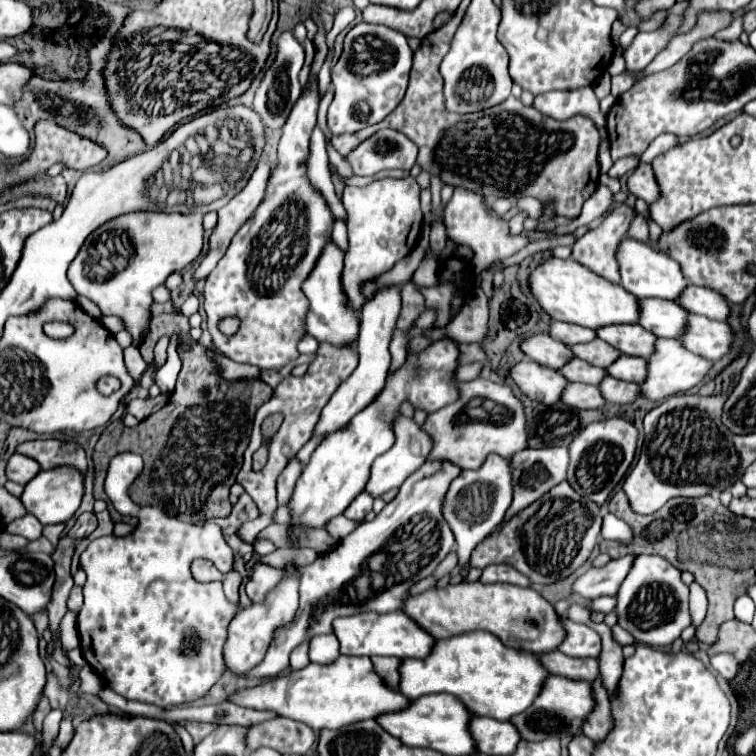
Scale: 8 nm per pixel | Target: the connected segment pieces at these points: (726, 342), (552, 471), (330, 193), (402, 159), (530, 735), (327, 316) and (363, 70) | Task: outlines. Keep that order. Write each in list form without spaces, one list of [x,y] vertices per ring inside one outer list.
[[[690,315],[688,327],[684,327],[684,335],[680,335],[680,343],[684,343],[684,349],[704,359],[718,361],[730,349],[732,333],[724,321],[712,321],[702,315]]]
[[[544,447],[544,449],[524,449],[518,451],[512,457],[512,475],[514,475],[514,501],[508,509],[508,515],[504,521],[508,521],[512,515],[540,499],[544,493],[548,493],[554,485],[562,483],[566,479],[568,469],[568,449],[566,447]]]
[[[318,126],[314,128],[312,137],[310,137],[310,153],[308,153],[308,159],[306,159],[306,167],[308,167],[310,183],[320,191],[320,195],[324,197],[332,215],[346,221],[342,201],[336,197],[334,185],[332,185],[332,179],[330,179],[330,161],[328,161],[328,153],[326,153],[324,133],[320,131]]]
[[[382,129],[364,143],[360,143],[350,155],[354,175],[376,175],[384,169],[410,171],[416,163],[416,145],[400,131]]]
[[[550,675],[548,681],[544,681],[544,687],[540,689],[540,697],[536,697],[536,703],[532,703],[528,711],[516,715],[516,719],[510,719],[510,723],[518,729],[520,737],[526,741],[540,741],[550,735],[574,737],[582,731],[582,723],[592,709],[594,709],[594,695],[588,681],[572,681]]]
[[[330,239],[330,243],[324,245],[324,251],[320,253],[320,259],[316,261],[316,267],[312,269],[312,273],[308,275],[308,279],[302,283],[304,295],[310,303],[308,315],[304,319],[304,327],[306,333],[312,337],[318,337],[320,341],[328,341],[332,345],[350,345],[356,341],[358,335],[358,321],[360,321],[360,313],[354,311],[348,301],[346,295],[342,291],[342,263],[344,253],[342,249]]]
[[[358,23],[352,27],[344,41],[344,53],[340,55],[338,63],[332,69],[332,83],[334,83],[334,99],[328,107],[328,129],[332,135],[344,135],[344,133],[356,133],[368,125],[380,123],[394,107],[402,101],[406,87],[408,87],[408,73],[412,67],[412,49],[408,45],[408,39],[394,29],[388,29],[384,25],[370,25],[370,23]]]

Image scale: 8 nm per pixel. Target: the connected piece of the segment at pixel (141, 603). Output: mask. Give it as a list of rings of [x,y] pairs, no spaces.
[[[120,453],[116,455],[112,461],[110,461],[110,467],[108,467],[108,477],[106,477],[106,495],[108,499],[112,501],[114,509],[122,515],[134,515],[140,519],[134,535],[130,537],[116,537],[116,535],[108,535],[108,537],[100,537],[100,539],[94,539],[88,549],[82,553],[80,557],[80,565],[84,567],[88,579],[84,583],[84,605],[78,613],[78,633],[80,633],[80,647],[82,647],[82,657],[88,661],[88,665],[104,679],[104,683],[118,695],[122,695],[124,699],[130,699],[130,701],[140,701],[140,703],[152,703],[156,707],[172,707],[172,705],[182,705],[182,703],[190,703],[190,701],[196,701],[200,697],[204,697],[210,687],[214,683],[218,683],[218,679],[224,675],[224,639],[228,637],[228,623],[234,619],[236,611],[238,611],[238,605],[230,603],[222,591],[222,583],[220,581],[212,581],[212,583],[198,583],[192,573],[190,573],[190,565],[196,557],[202,557],[202,559],[208,559],[216,565],[216,569],[220,573],[226,573],[232,569],[232,561],[234,561],[234,553],[232,549],[228,547],[228,543],[224,541],[224,535],[222,535],[222,529],[212,523],[212,521],[204,521],[204,523],[182,523],[178,519],[172,519],[168,515],[164,515],[164,511],[160,509],[154,509],[154,507],[142,507],[142,505],[136,505],[130,497],[128,497],[128,487],[132,485],[132,481],[140,475],[142,471],[142,459],[140,455],[136,453]]]

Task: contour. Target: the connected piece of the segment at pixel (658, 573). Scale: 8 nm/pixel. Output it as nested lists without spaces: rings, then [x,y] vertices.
[[[638,555],[630,567],[626,581],[616,595],[618,625],[626,629],[636,643],[648,647],[672,645],[690,625],[688,587],[680,579],[680,569],[656,555]]]

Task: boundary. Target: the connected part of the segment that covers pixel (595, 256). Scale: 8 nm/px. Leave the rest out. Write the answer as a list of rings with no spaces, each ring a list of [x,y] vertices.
[[[622,205],[614,209],[598,227],[590,229],[576,241],[576,245],[572,247],[574,261],[618,285],[620,273],[614,255],[618,243],[626,237],[632,219],[634,211],[630,207]]]

